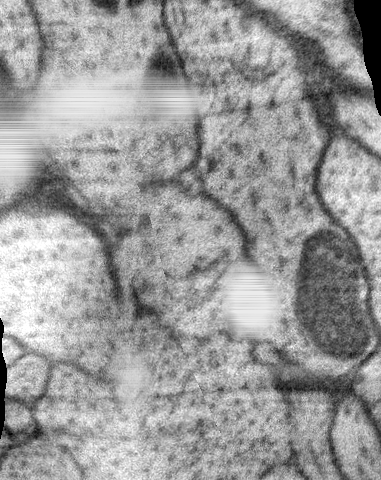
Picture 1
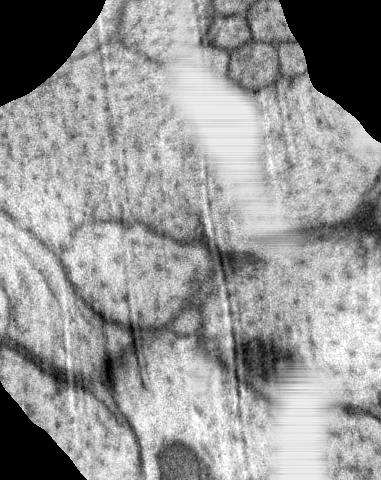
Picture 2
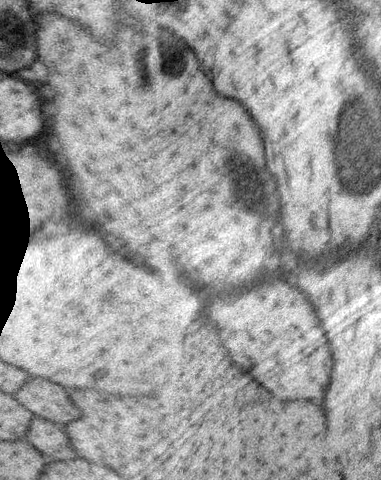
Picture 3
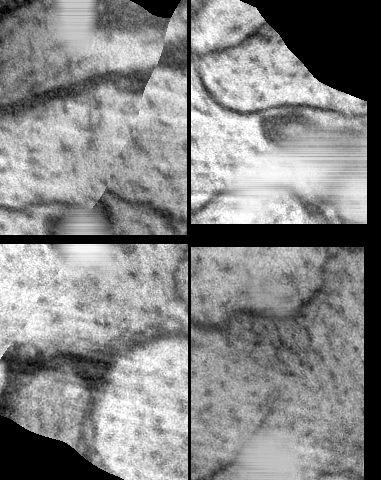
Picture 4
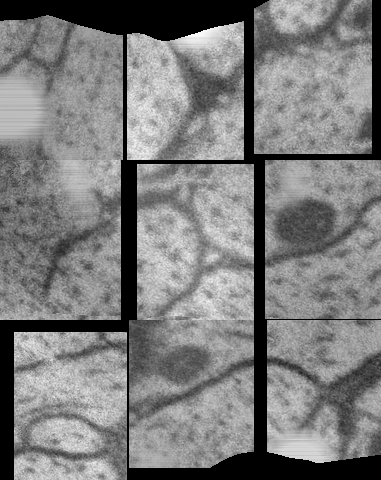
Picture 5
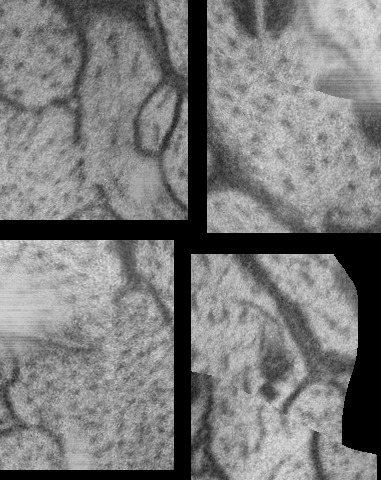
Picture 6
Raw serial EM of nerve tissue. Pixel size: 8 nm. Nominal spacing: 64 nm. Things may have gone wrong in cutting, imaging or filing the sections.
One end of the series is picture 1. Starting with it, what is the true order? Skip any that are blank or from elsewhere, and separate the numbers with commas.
1, 4, 5, 6, 2, 3

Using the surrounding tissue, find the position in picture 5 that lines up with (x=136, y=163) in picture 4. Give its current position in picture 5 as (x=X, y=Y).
(x=295, y=283)

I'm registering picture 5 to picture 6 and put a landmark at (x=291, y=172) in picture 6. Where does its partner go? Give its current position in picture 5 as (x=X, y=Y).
(x=217, y=153)

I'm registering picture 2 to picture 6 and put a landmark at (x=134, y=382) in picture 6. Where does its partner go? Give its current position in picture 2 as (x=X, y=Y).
(x=132, y=147)

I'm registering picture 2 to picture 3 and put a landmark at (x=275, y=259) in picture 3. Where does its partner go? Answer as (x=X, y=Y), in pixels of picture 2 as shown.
(x=181, y=333)

